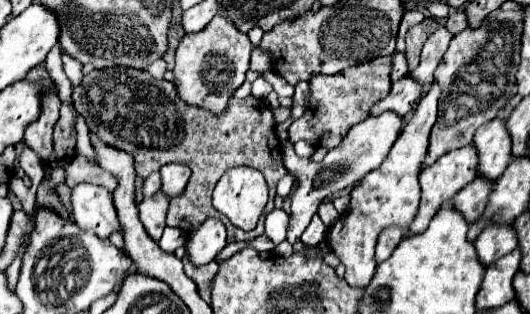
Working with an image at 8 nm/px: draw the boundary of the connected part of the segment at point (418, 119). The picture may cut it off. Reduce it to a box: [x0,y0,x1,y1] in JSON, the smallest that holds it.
[326,83,440,289]

